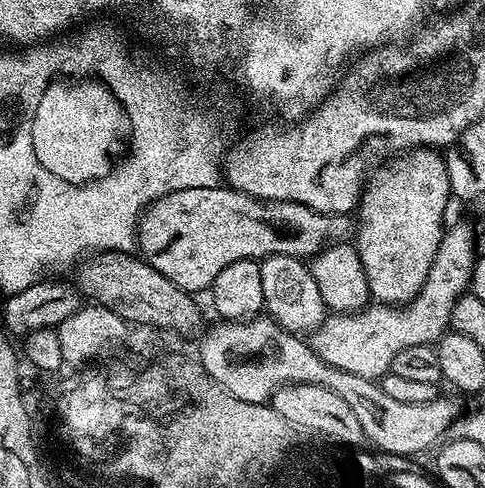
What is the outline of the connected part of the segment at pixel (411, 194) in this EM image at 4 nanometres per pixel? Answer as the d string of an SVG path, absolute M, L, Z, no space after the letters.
M420 148L405 152L388 165L389 168L372 170L364 185L357 207L357 229L353 234L353 245L361 256L371 298L384 306L401 307L413 302L427 283L429 268L433 268L433 260L443 242L443 217L447 214L447 201L452 201L453 195L449 184L447 159L438 149Z

